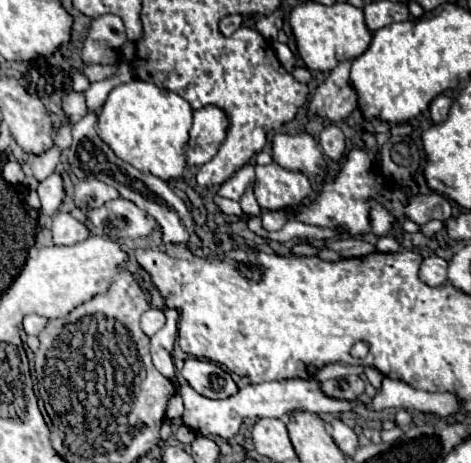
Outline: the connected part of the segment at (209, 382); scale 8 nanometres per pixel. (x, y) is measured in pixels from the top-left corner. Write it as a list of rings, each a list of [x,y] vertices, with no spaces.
[[[189,357],[181,369],[181,375],[197,393],[209,399],[227,399],[237,393],[237,385],[231,375],[209,361]]]

